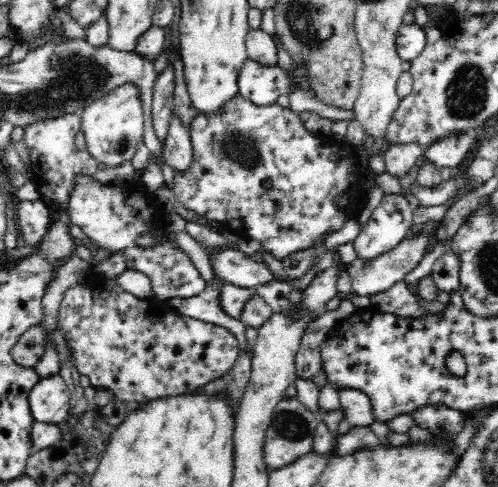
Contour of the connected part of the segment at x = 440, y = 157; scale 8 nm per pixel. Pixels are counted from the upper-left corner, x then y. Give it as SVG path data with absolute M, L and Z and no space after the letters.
M470 132L452 133L449 137L427 146L424 156L439 169L456 168L464 164L463 160L472 148L472 139L473 135Z

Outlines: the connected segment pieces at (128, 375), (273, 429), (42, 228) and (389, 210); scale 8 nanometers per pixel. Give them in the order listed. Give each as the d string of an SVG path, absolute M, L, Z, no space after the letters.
M89 275L87 280L78 282L74 286L70 286L64 293L59 306L59 313L57 318L59 319L59 325L63 328L69 347L71 348L73 359L75 360L76 368L80 371L80 374L88 376L93 387L97 389L112 390L116 401L125 404L146 404L148 401L152 401L158 398L166 397L167 395L182 395L187 393L196 392L202 385L208 384L224 374L228 374L228 370L234 366L234 362L238 360L238 352L240 352L240 345L236 335L230 332L224 326L218 326L210 322L204 322L196 318L190 318L184 316L178 312L163 313L160 309L156 308L153 301L149 299L142 299L134 296L131 292L122 290L119 284L114 283L114 280L109 277L98 277L96 275Z
M296 397L283 399L274 410L273 420L266 432L264 461L270 469L280 469L297 461L298 458L312 452L314 432L320 420Z
M40 199L34 202L28 202L26 200L17 203L15 210L20 243L31 246L40 242L49 231L51 222L49 218L49 207L43 204Z
M386 194L353 242L357 258L376 258L396 246L411 229L413 212L404 196Z

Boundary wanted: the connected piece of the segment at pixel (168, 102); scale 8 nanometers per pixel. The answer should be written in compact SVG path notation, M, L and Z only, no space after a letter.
M170 64L157 75L151 110L152 129L158 141L162 143L162 152L165 147L170 112L175 110L172 102L172 88L174 88L174 71Z

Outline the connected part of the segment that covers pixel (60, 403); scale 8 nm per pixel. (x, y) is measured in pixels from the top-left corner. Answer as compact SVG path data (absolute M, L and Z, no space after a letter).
M59 374L42 377L30 390L30 409L36 422L59 425L70 416L70 392Z

